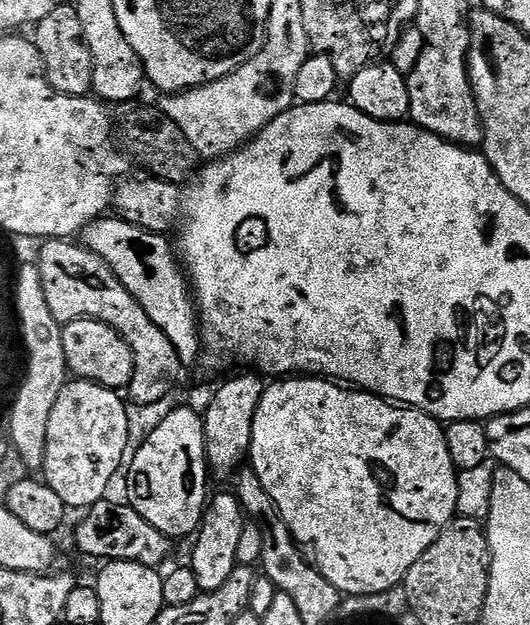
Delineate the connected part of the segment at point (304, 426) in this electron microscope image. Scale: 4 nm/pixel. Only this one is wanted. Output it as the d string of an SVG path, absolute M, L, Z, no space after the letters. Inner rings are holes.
M284 378L265 387L258 402L258 410L254 414L250 467L258 474L258 482L266 486L266 494L270 494L272 505L280 511L284 525L288 527L297 544L305 553L310 554L310 559L322 578L326 578L326 582L330 582L330 586L337 588L344 596L382 594L382 590L401 587L410 566L414 566L414 562L418 562L418 558L426 554L429 546L457 515L458 469L450 458L450 446L446 446L441 421L435 416L419 412L416 408L401 406L385 400L383 396L357 390L328 378Z

